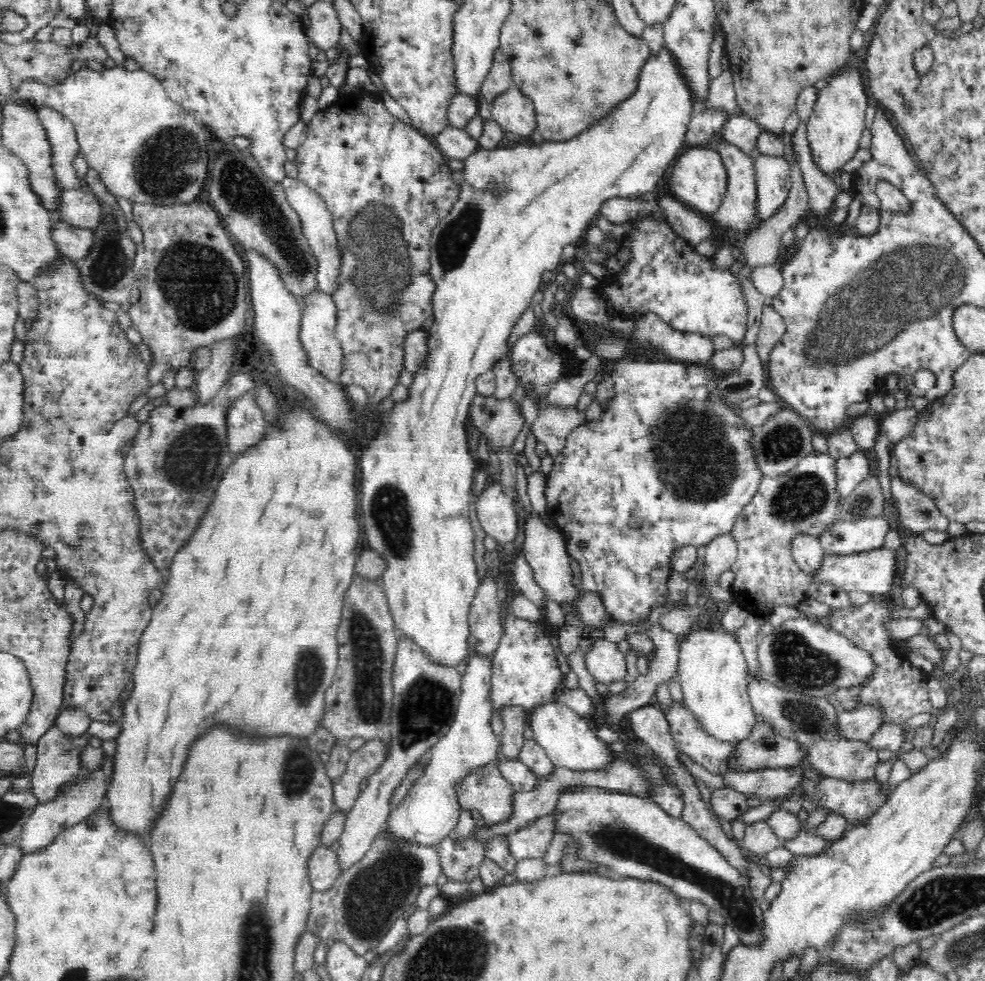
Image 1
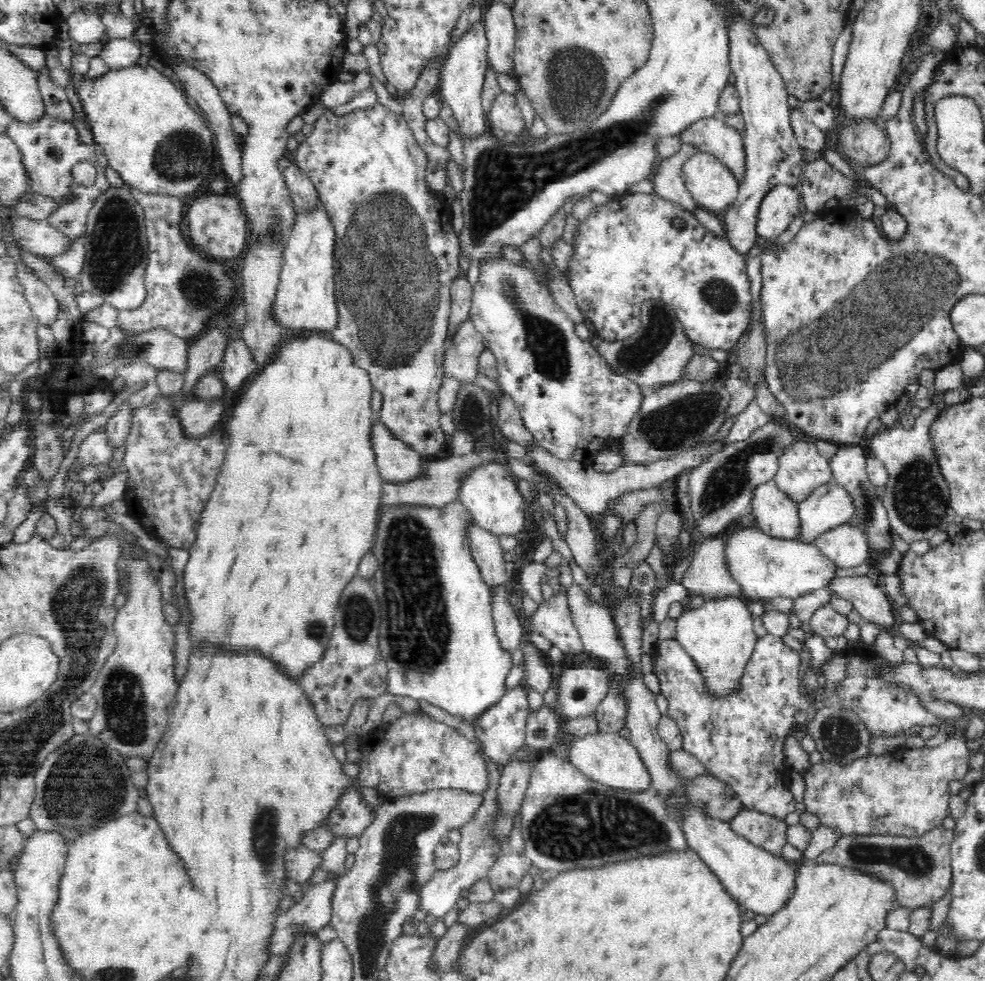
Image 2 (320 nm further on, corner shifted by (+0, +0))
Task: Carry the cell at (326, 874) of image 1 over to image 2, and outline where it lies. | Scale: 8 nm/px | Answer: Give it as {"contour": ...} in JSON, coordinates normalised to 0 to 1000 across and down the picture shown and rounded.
{"contour":[[[305,862],[303,865],[290,866],[290,887],[292,895],[307,904],[315,900],[321,887],[327,883],[327,869]]]}

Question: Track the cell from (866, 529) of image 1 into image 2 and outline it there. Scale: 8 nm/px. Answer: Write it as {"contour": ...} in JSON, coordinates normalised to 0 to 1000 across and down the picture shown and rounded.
{"contour":[[[867,530],[836,542],[824,554],[853,579],[873,577],[882,568],[881,545]]]}

